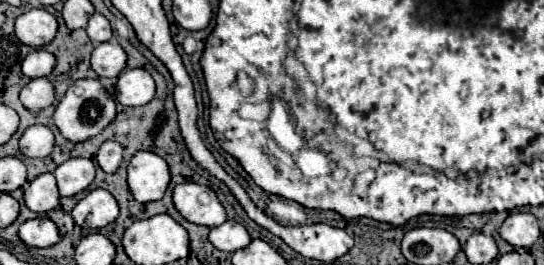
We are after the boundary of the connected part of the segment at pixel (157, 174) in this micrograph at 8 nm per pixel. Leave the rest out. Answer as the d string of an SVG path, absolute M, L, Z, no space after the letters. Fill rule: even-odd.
M137 152L127 166L127 174L129 190L139 202L161 200L171 182L167 162L153 152Z

